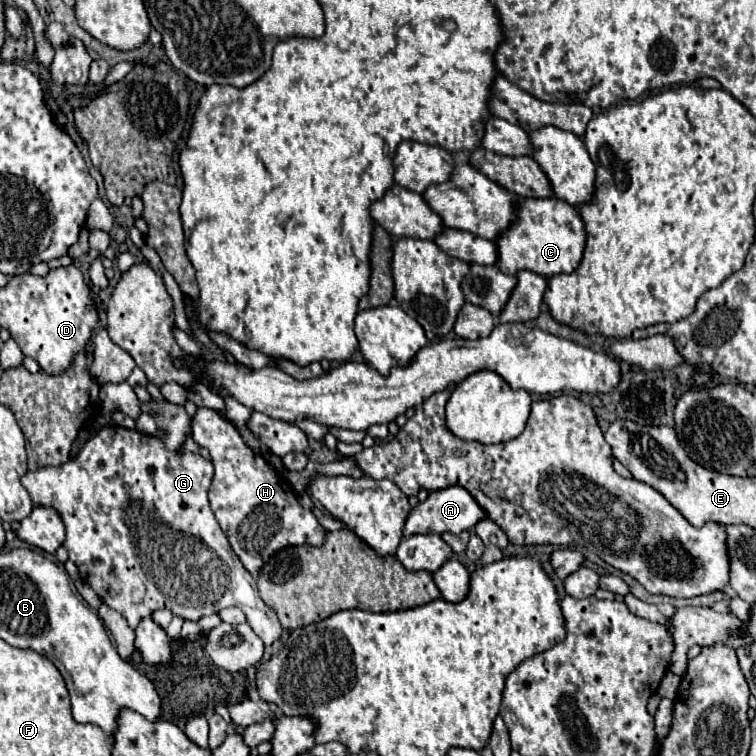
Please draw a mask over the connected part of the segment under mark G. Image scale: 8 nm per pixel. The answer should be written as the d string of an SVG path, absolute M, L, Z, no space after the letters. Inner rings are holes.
M106 425L86 441L72 461L56 469L28 471L24 475L24 487L36 505L52 505L60 513L66 525L64 547L68 549L70 559L76 563L86 583L106 605L116 609L132 629L140 623L140 619L150 617L152 611L162 607L170 609L172 615L192 621L218 613L224 607L238 607L244 611L250 627L264 645L272 645L272 641L280 639L282 627L276 613L260 599L254 577L232 553L232 547L210 509L208 487L212 477L212 463L196 453L168 453L160 441L148 437L146 433ZM162 555L174 555L174 579L168 573L168 567L158 561ZM150 577L158 577L158 587Z

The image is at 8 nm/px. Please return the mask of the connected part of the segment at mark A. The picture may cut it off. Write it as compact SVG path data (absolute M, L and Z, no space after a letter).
M454 485L454 487L446 487L446 489L438 489L438 491L428 493L426 501L418 503L410 511L402 533L404 533L404 537L418 535L418 533L438 533L438 535L442 535L446 531L462 533L462 531L474 529L474 525L478 521L482 521L484 517L486 517L486 513L480 509L480 505L476 505L476 501L472 501L472 495L464 487Z

